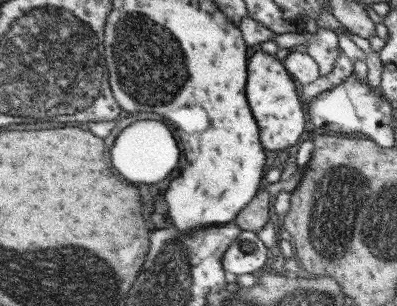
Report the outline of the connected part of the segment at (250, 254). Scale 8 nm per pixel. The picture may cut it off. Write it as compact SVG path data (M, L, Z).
M242 231L225 254L224 267L231 277L256 274L269 264L271 258L257 233Z

